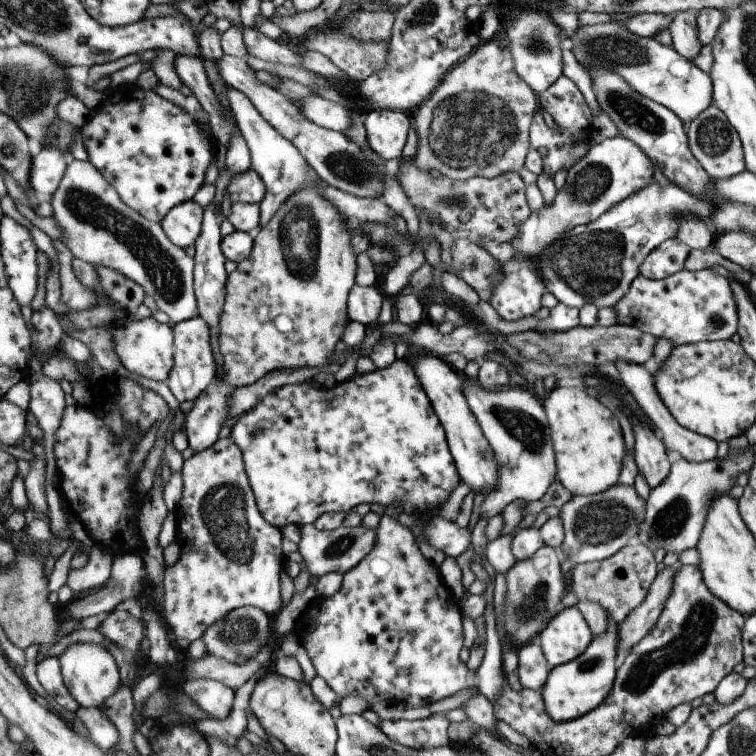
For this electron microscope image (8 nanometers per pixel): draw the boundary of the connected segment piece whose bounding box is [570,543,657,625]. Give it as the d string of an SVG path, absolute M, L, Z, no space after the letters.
M626 546L607 560L576 565L571 569L570 589L579 601L590 600L601 604L609 618L618 625L623 623L649 595L650 585L657 576L653 552L643 546Z

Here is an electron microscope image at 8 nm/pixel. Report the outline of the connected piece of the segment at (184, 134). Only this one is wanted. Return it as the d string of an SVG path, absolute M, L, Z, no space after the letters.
M125 84L109 90L106 101L93 111L81 132L90 162L118 190L123 202L153 222L161 223L175 206L193 200L215 163L214 139L202 129L201 120L191 118L182 106L138 84Z

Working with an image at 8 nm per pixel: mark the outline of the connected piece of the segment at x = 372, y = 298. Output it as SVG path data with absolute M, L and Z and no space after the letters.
M374 285L355 286L347 298L347 314L350 321L357 321L365 326L371 326L381 316L384 295Z

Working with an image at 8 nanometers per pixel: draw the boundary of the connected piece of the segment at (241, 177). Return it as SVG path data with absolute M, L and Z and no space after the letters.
M253 169L235 175L225 190L231 203L255 203L261 204L267 196L265 180Z

